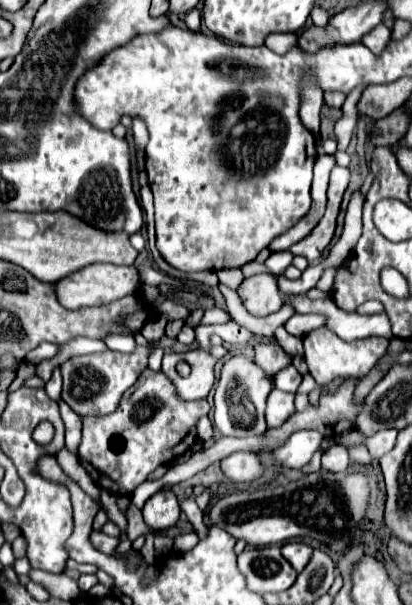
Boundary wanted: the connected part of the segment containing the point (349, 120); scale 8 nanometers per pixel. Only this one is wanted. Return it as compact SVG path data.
M363 85L361 87L355 87L345 103L343 103L343 117L337 121L335 125L335 137L337 137L337 149L339 151L347 151L349 147L349 141L351 141L351 133L357 125L357 99L361 97L361 91L363 91Z

